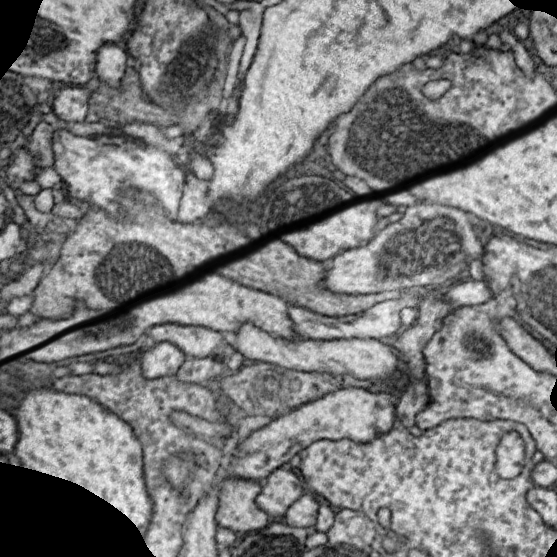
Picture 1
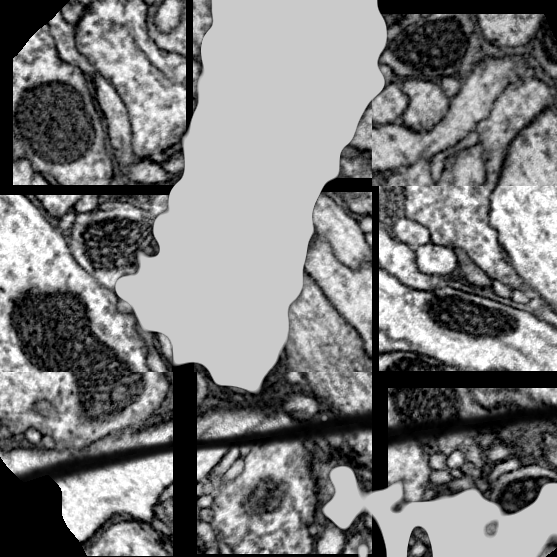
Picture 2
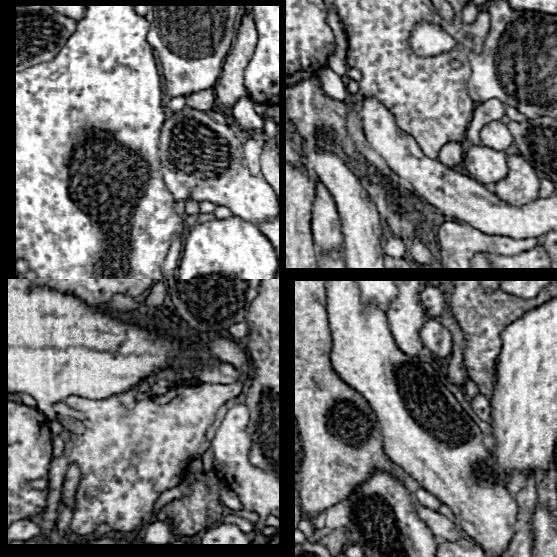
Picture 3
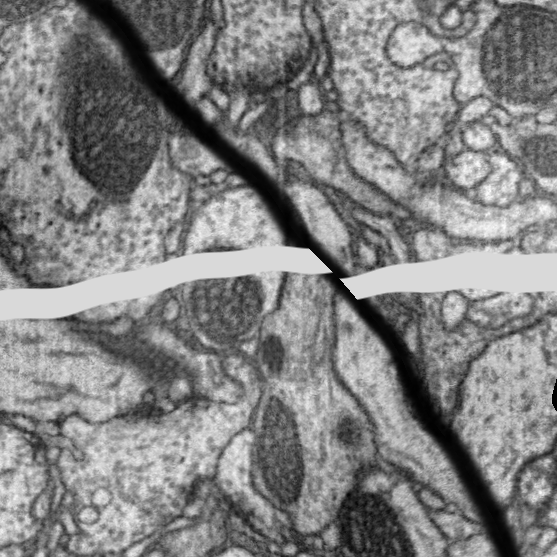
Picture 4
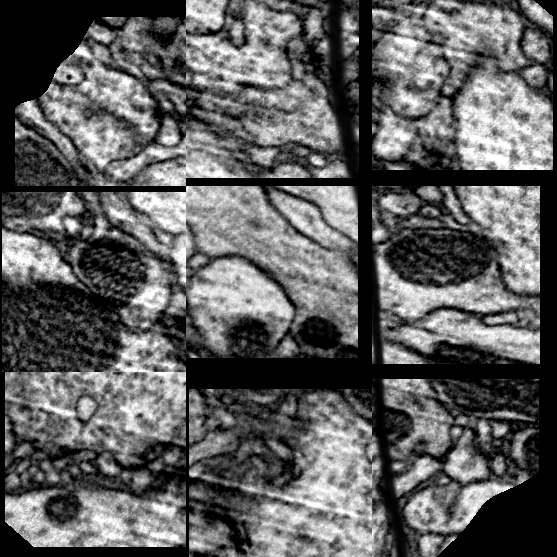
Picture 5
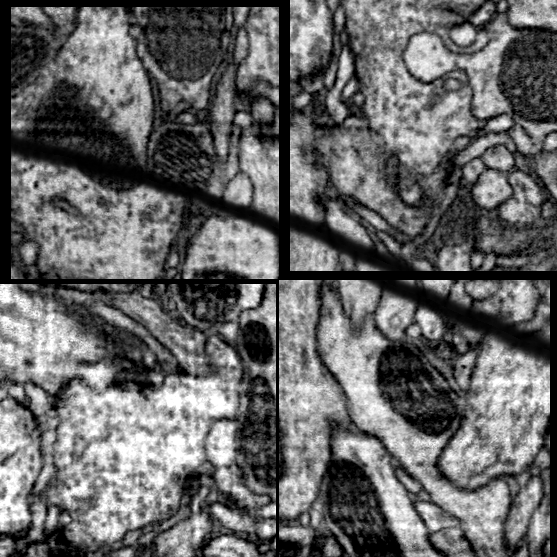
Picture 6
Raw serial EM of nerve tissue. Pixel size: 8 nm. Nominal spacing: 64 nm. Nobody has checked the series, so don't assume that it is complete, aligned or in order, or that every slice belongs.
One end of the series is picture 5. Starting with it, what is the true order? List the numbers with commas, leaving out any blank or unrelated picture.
5, 6, 4, 3, 2, 1

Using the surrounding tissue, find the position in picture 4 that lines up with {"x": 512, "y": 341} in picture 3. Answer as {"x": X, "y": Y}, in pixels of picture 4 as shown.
{"x": 475, "y": 368}

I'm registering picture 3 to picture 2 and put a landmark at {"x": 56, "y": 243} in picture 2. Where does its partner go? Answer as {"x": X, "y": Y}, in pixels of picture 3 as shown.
{"x": 151, "y": 117}

